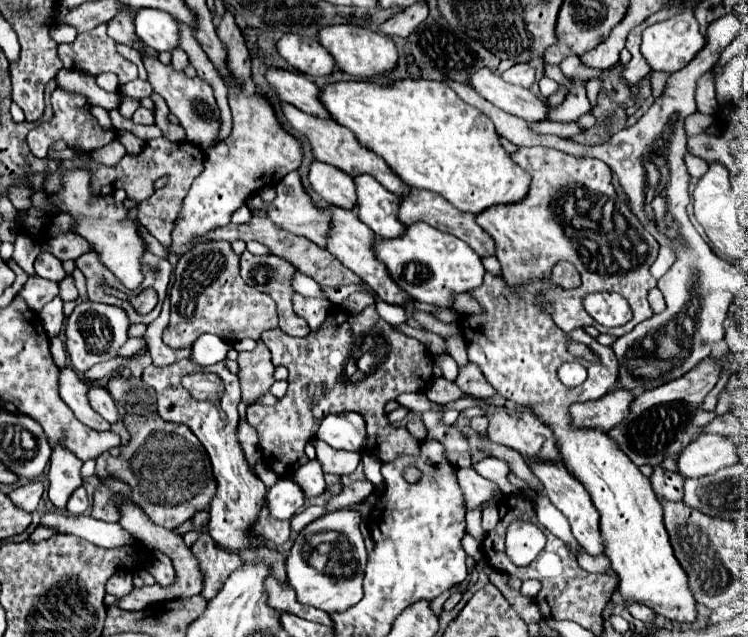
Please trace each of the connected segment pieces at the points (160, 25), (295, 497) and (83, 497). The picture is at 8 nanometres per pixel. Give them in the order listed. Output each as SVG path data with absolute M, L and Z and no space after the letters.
M142 7L134 11L132 23L138 39L148 47L156 51L172 51L178 47L178 21L174 21L172 15Z
M278 479L274 487L268 489L266 507L274 519L288 521L292 519L304 505L304 495L298 491L296 483L290 483L290 479Z
M78 487L78 489L70 495L66 509L68 509L72 515L82 515L82 513L88 509L88 495L86 495L86 489L84 489L84 487Z

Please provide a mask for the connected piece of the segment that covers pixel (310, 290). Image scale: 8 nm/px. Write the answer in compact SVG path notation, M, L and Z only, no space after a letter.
M298 271L298 277L294 277L294 291L304 297L322 297L322 299L326 297L324 291L320 289L320 285L316 281L312 281L310 277L302 275L300 271Z

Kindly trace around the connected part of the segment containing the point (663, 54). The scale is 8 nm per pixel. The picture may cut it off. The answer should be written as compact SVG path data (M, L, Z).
M684 11L682 15L646 27L640 51L654 71L674 73L682 69L686 63L690 63L690 59L694 59L694 55L702 49L702 45L704 45L704 35L698 31L698 21L694 19L692 11Z

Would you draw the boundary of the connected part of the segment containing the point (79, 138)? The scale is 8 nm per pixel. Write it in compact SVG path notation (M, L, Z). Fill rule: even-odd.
M60 87L52 93L52 109L54 109L54 117L42 125L38 125L36 129L32 129L26 137L28 141L28 147L30 151L36 155L36 157L46 157L48 153L48 147L54 143L54 141L60 141L64 139L64 143L72 149L78 149L78 151L92 151L92 149L98 149L98 147L104 147L108 145L112 139L116 139L116 131L106 131L102 127L96 127L96 121L94 117L90 115L90 107L88 103L78 97L78 95L72 95L72 93L66 93L62 91Z

